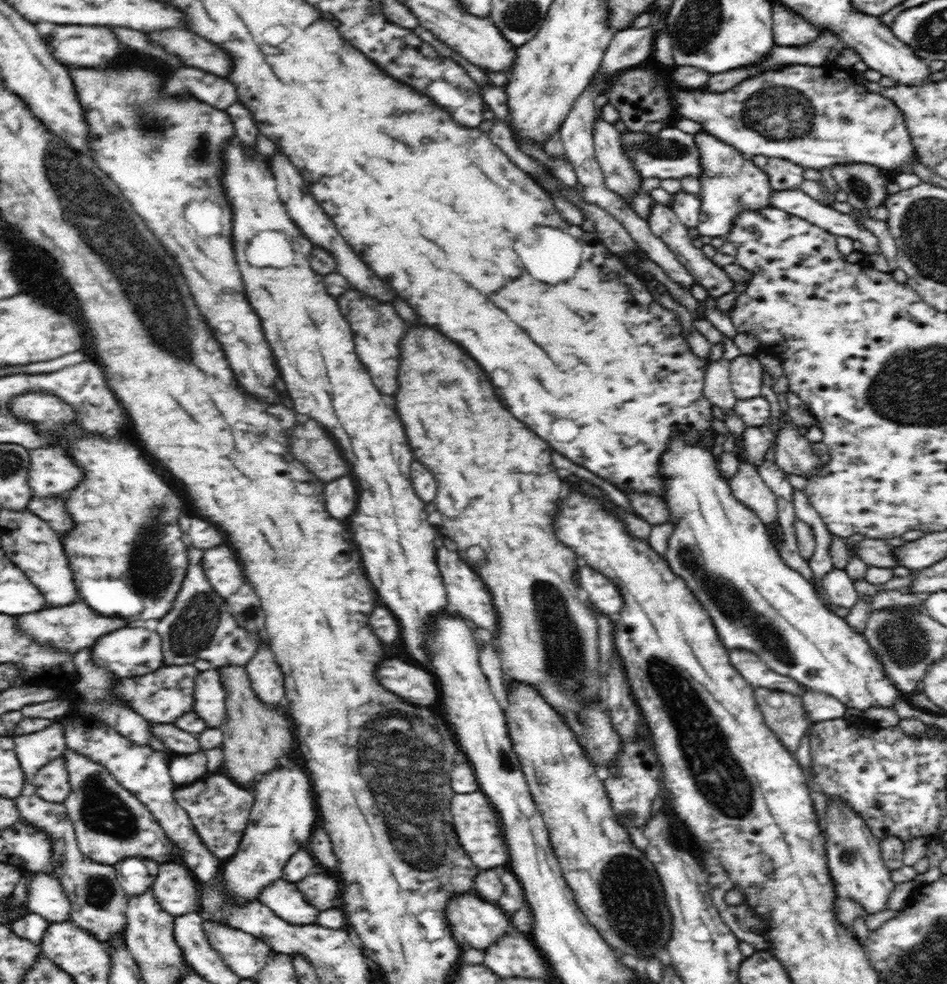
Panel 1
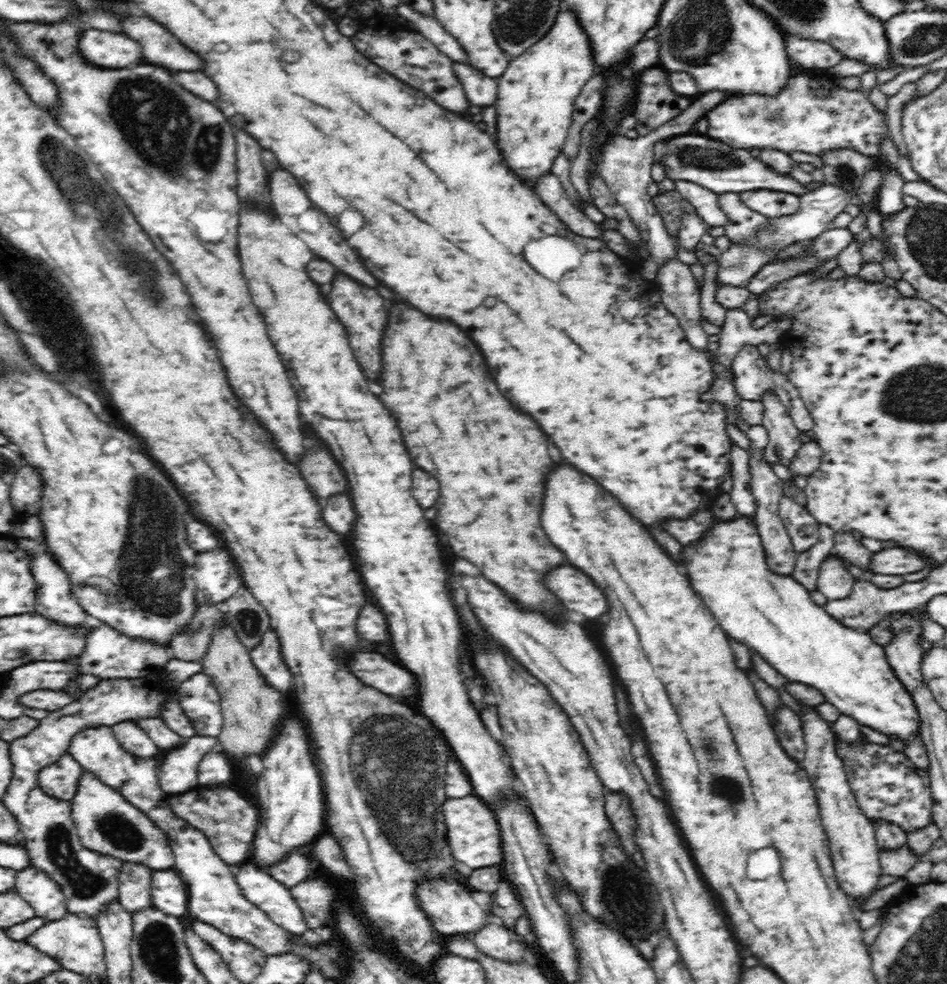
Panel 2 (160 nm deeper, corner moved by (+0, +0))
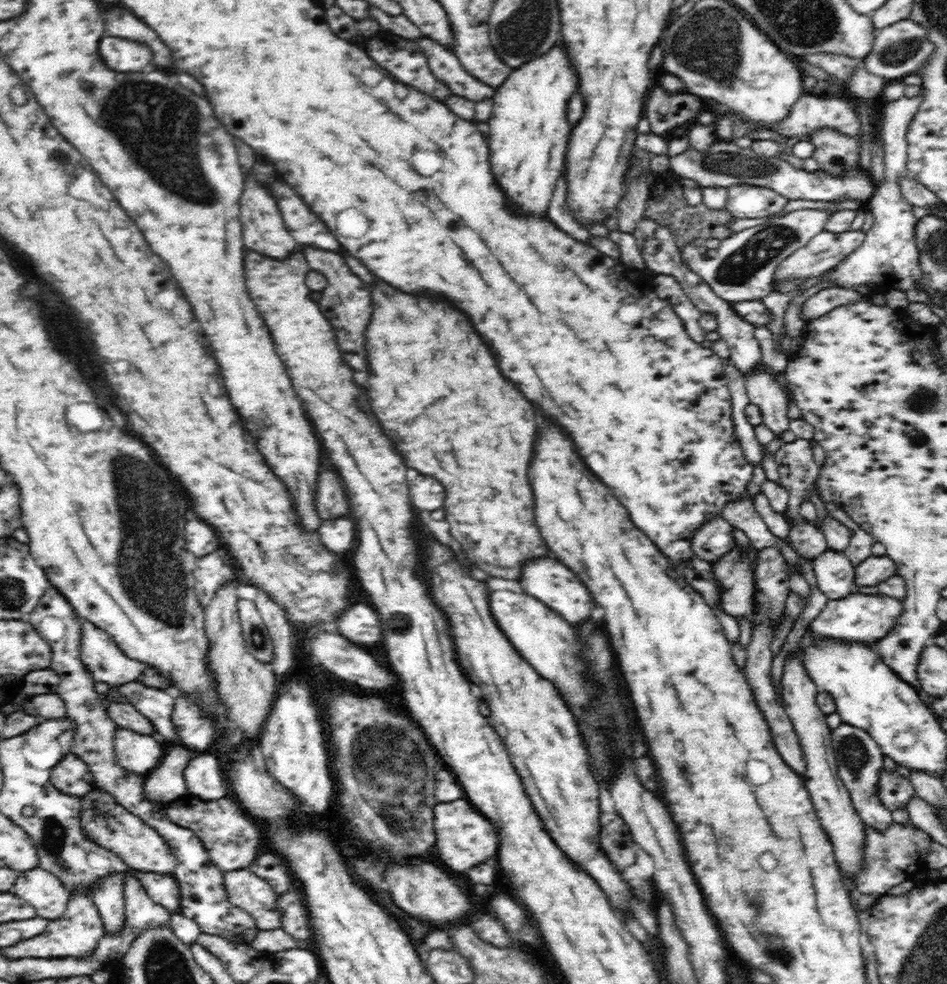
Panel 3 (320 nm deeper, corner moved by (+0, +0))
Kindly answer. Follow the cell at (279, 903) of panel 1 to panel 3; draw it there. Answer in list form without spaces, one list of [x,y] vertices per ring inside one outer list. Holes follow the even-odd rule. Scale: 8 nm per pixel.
[[[240,869],[226,872],[224,884],[230,904],[248,913],[259,930],[281,928],[281,912],[276,906],[279,896],[262,878]]]

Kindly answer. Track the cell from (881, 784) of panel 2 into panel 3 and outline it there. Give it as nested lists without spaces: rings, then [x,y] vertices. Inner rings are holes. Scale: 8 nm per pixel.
[[[884,768],[880,770],[880,780],[876,786],[881,802],[889,808],[890,812],[898,808],[907,809],[908,804],[916,795],[915,788],[912,783],[904,777],[900,777],[898,773],[888,773]]]

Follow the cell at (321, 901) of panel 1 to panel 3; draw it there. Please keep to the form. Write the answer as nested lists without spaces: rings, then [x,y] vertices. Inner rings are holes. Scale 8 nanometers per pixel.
[[[300,890],[286,892],[277,898],[277,909],[281,912],[281,929],[288,932],[296,940],[310,938],[310,924],[304,906],[304,898]]]

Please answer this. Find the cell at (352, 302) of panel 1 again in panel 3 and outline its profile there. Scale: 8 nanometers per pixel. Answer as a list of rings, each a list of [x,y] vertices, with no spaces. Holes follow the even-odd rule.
[[[302,246],[302,252],[306,256],[306,262],[308,262],[310,270],[316,270],[316,272],[324,274],[326,280],[328,280],[328,286],[322,292],[322,298],[320,298],[320,310],[326,314],[326,320],[332,322],[330,326],[336,332],[336,342],[338,342],[338,348],[342,350],[344,362],[352,368],[366,370],[364,330],[366,330],[366,326],[370,322],[370,314],[372,314],[370,288],[366,288],[366,284],[356,274],[352,274],[348,270],[348,266],[346,266],[346,262],[340,254],[320,250],[320,248],[314,248],[314,246]]]

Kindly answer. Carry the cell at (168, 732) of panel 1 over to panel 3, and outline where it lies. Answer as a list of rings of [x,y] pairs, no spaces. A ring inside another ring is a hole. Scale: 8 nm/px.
[[[110,702],[110,704],[105,704],[105,708],[109,717],[115,722],[118,728],[132,730],[137,734],[152,736],[158,743],[169,744],[169,741],[166,742],[166,738],[156,733],[154,727],[152,727],[152,722],[148,722],[148,719],[142,716],[129,703]]]

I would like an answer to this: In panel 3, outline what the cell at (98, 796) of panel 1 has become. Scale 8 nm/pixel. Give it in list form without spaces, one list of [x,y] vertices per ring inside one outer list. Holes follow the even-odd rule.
[[[99,787],[86,792],[82,798],[83,810],[80,814],[80,823],[88,839],[96,842],[103,849],[116,853],[129,866],[129,869],[173,874],[177,865],[176,857],[157,830],[152,830],[152,827],[142,822],[138,816],[118,805],[112,794]]]

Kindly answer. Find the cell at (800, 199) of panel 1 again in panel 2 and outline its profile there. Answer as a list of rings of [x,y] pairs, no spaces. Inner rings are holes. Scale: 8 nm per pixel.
[[[752,190],[740,193],[740,201],[768,219],[788,216],[800,210],[800,197],[786,192]]]

